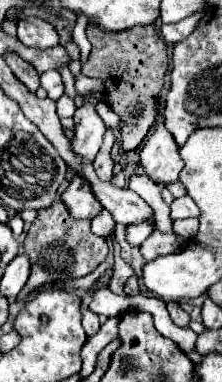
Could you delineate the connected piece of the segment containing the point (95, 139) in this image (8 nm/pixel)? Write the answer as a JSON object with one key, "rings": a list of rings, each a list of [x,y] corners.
{"rings":[[[88,94],[84,98],[84,104],[74,114],[76,126],[74,126],[72,150],[88,160],[94,160],[94,156],[98,154],[102,146],[102,136],[106,130],[106,124],[96,112],[96,104],[98,104],[98,98]]]}

